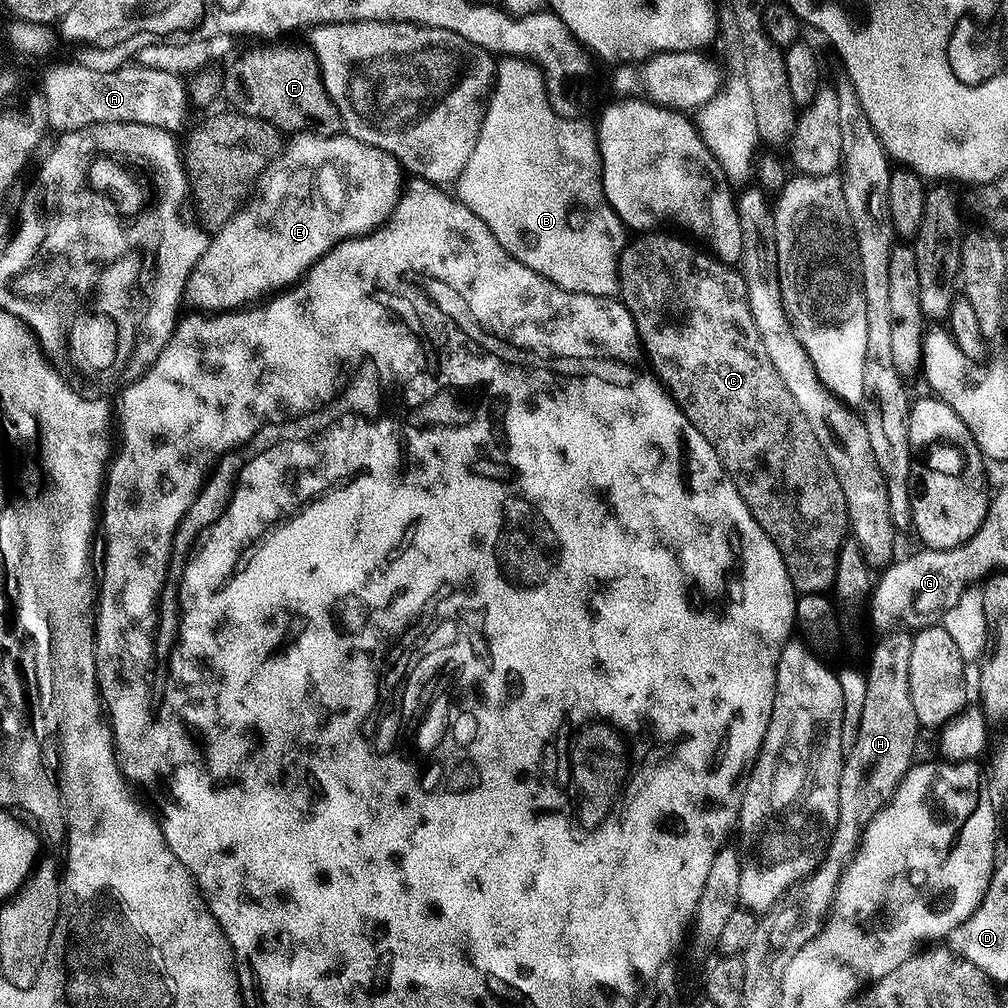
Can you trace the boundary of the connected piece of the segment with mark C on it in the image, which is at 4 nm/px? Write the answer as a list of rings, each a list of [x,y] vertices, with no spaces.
[[[652,230],[647,234],[637,235],[636,240],[629,239],[624,245],[624,251],[620,253],[620,291],[619,299],[623,300],[626,310],[630,310],[630,314],[634,318],[634,324],[640,334],[640,342],[646,353],[647,359],[650,361],[652,370],[659,376],[661,383],[672,397],[676,399],[676,405],[679,406],[686,414],[686,418],[698,430],[698,434],[702,434],[710,442],[710,446],[714,446],[714,450],[718,454],[718,458],[722,462],[724,469],[728,471],[728,476],[734,482],[734,486],[738,490],[738,494],[742,494],[742,502],[746,502],[746,506],[750,510],[750,514],[754,514],[754,522],[758,522],[758,526],[762,526],[762,530],[766,530],[766,534],[774,542],[774,546],[778,546],[778,554],[782,554],[782,562],[786,562],[786,574],[790,578],[790,582],[796,587],[797,593],[803,594],[806,592],[823,592],[827,593],[829,589],[836,583],[836,571],[838,570],[838,554],[840,548],[844,545],[844,541],[849,539],[850,525],[848,522],[848,511],[846,510],[846,494],[842,494],[842,486],[838,482],[838,478],[834,474],[834,470],[830,466],[830,462],[826,458],[826,454],[822,450],[822,446],[818,442],[818,438],[814,434],[814,430],[810,430],[810,422],[806,422],[806,418],[802,414],[802,410],[798,410],[798,406],[794,402],[794,398],[790,398],[790,390],[786,390],[786,382],[782,382],[782,378],[778,378],[778,370],[774,370],[774,362],[770,362],[770,354],[766,354],[766,346],[762,346],[762,334],[758,334],[758,326],[754,326],[754,314],[750,314],[750,306],[748,305],[748,291],[746,290],[746,282],[743,275],[735,267],[723,264],[722,261],[716,259],[715,256],[707,251],[701,250],[695,243],[689,242],[687,239],[681,238],[679,235],[667,236],[667,231]]]

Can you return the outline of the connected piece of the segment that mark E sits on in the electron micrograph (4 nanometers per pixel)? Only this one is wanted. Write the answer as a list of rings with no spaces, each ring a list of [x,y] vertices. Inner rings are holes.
[[[297,132],[289,140],[292,141],[290,141],[289,144],[287,141],[287,143],[281,147],[280,154],[275,156],[274,159],[261,170],[260,177],[256,180],[250,195],[245,199],[240,209],[214,233],[211,239],[209,239],[206,254],[202,254],[202,258],[198,258],[198,262],[194,266],[194,270],[188,279],[188,284],[184,288],[184,300],[187,301],[187,303],[192,303],[193,306],[196,307],[193,309],[199,310],[204,314],[219,314],[222,312],[235,312],[237,310],[247,309],[249,306],[255,305],[257,302],[263,301],[273,294],[279,294],[291,288],[293,284],[303,280],[309,270],[315,266],[331,248],[341,244],[343,240],[355,240],[358,236],[366,236],[374,229],[381,228],[381,226],[392,217],[392,212],[395,210],[396,204],[400,200],[400,193],[402,191],[402,180],[400,184],[402,169],[400,163],[397,162],[393,156],[386,154],[382,150],[378,150],[374,146],[370,146],[366,142],[358,142],[358,138],[347,134],[341,134],[339,136],[319,136],[317,132]]]

